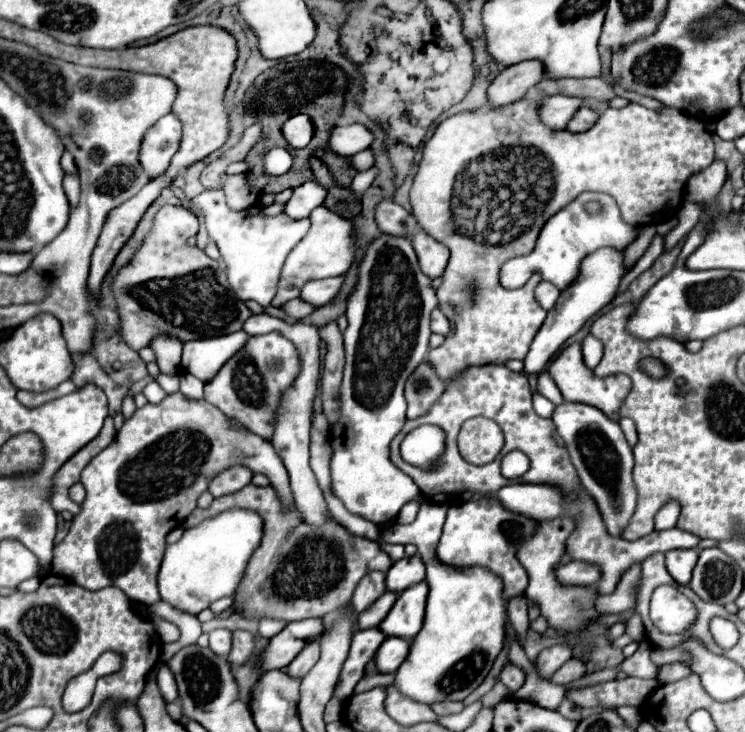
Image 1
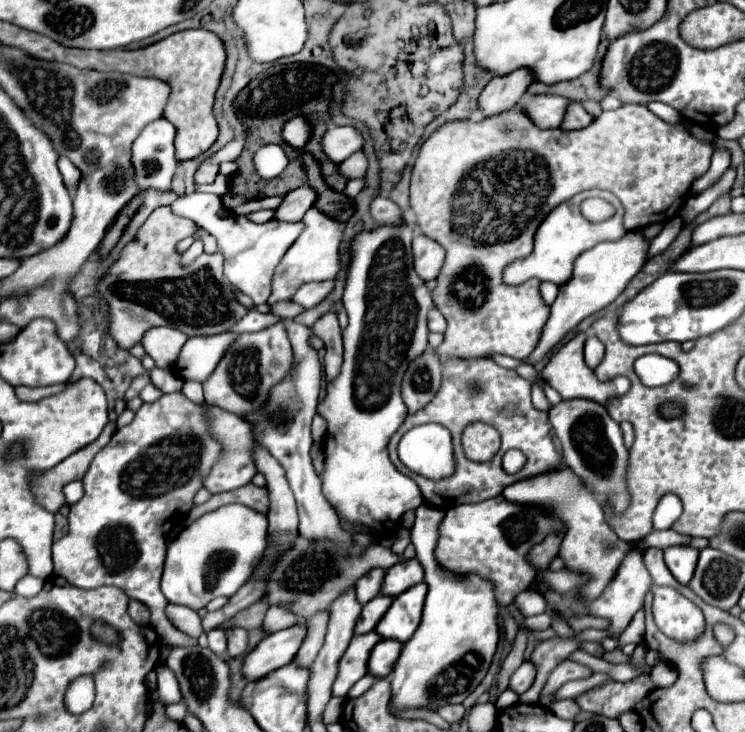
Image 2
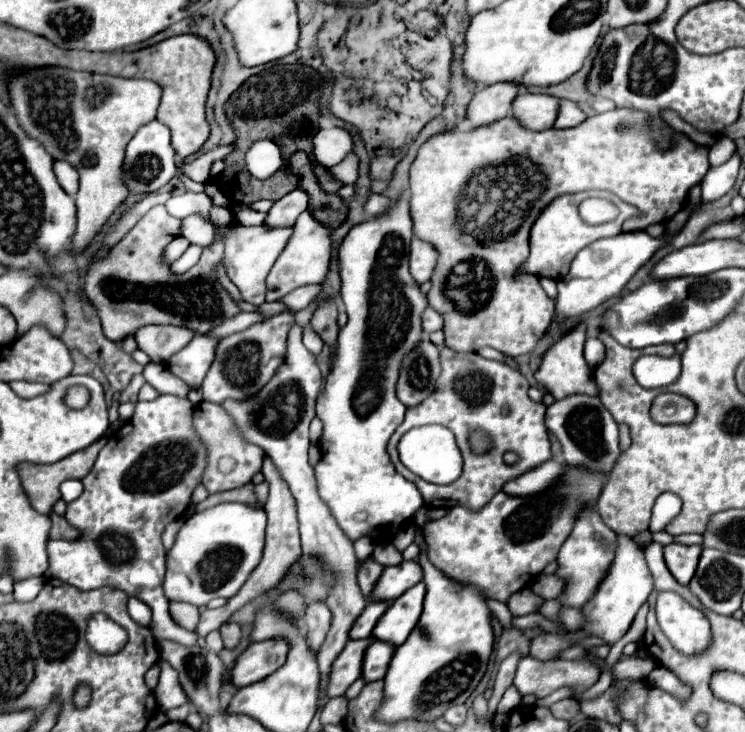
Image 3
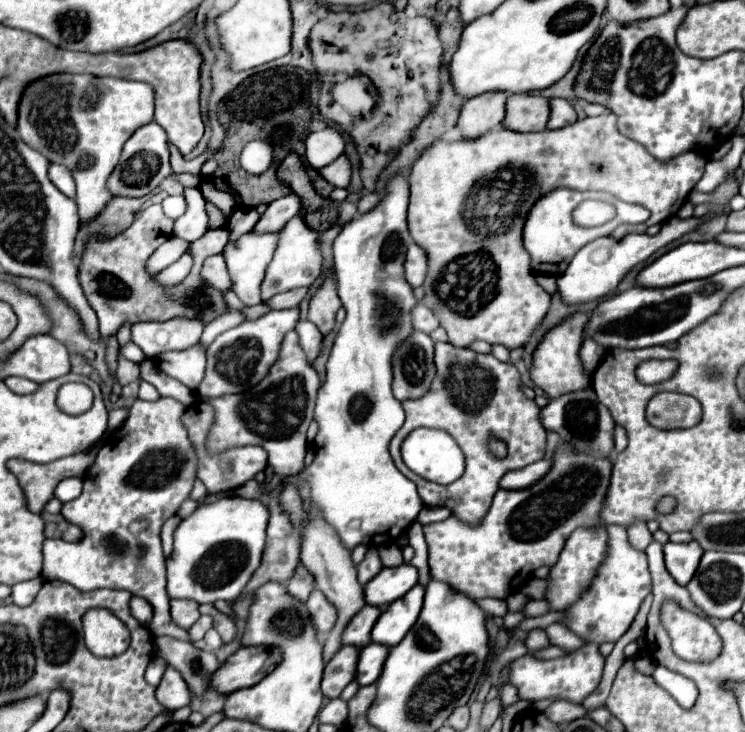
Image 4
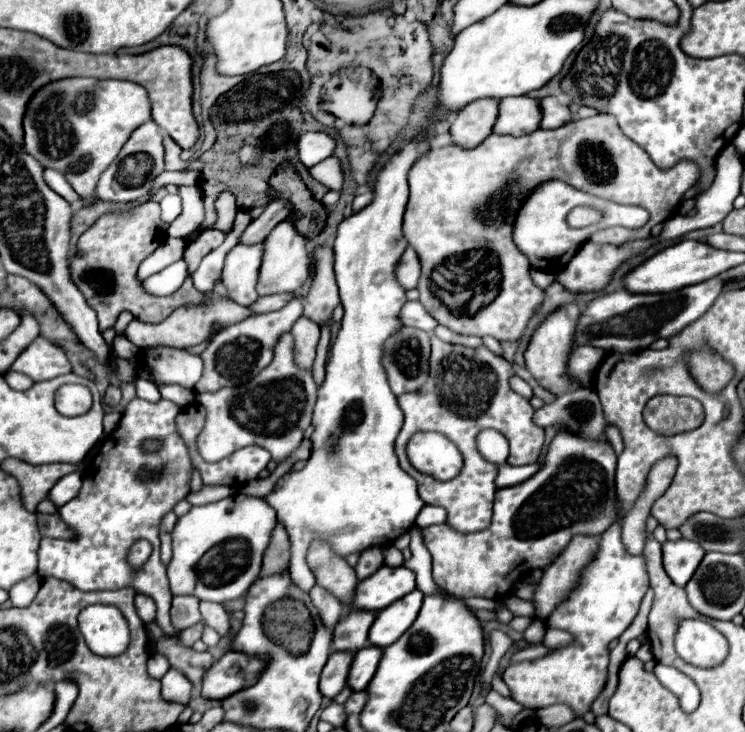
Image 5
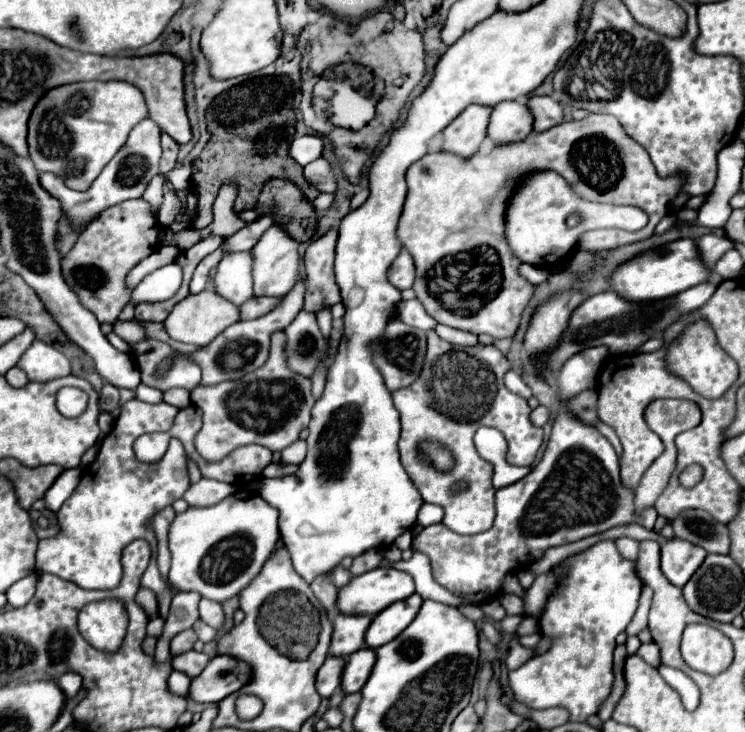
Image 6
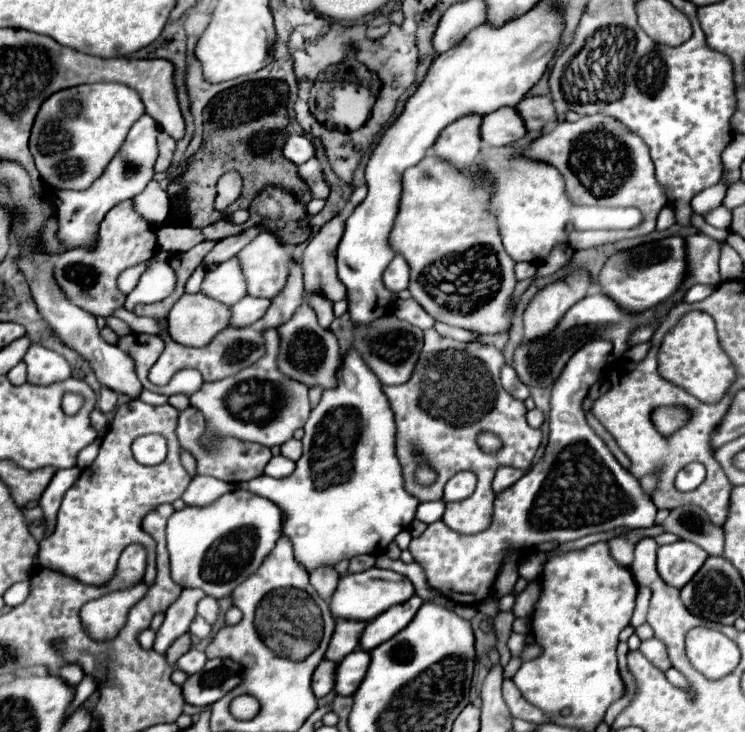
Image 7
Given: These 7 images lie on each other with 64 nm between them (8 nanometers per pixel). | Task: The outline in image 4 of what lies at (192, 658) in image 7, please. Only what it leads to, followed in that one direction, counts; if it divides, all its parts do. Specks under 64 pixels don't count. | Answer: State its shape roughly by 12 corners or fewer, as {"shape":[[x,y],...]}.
{"shape":[[168,636],[158,656],[176,668],[190,692],[204,696],[220,668],[212,652]]}

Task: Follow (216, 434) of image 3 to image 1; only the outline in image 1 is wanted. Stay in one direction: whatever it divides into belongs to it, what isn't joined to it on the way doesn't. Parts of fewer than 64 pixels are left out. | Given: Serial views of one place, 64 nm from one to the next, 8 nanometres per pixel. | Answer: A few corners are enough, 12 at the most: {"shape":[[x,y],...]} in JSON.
{"shape":[[232,466],[210,482],[214,498],[242,490],[252,480],[244,466]]}

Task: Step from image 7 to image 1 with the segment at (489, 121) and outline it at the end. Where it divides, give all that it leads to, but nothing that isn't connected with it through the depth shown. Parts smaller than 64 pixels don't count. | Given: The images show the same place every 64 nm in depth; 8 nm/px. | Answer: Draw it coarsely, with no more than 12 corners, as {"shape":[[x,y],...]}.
{"shape":[[548,96],[540,116],[552,130],[564,130],[586,104],[582,98]]}

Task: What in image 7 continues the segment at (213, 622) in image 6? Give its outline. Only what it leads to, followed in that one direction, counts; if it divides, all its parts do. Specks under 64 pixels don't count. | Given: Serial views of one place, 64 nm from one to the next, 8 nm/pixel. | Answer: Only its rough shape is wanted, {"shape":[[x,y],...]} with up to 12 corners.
{"shape":[[218,600],[198,602],[198,614],[214,624],[220,608]]}

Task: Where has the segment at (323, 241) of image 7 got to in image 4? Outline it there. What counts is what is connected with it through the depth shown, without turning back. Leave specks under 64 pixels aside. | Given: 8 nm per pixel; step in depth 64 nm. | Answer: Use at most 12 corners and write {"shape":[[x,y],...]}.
{"shape":[[334,276],[312,296],[308,320],[328,336],[342,302]]}

